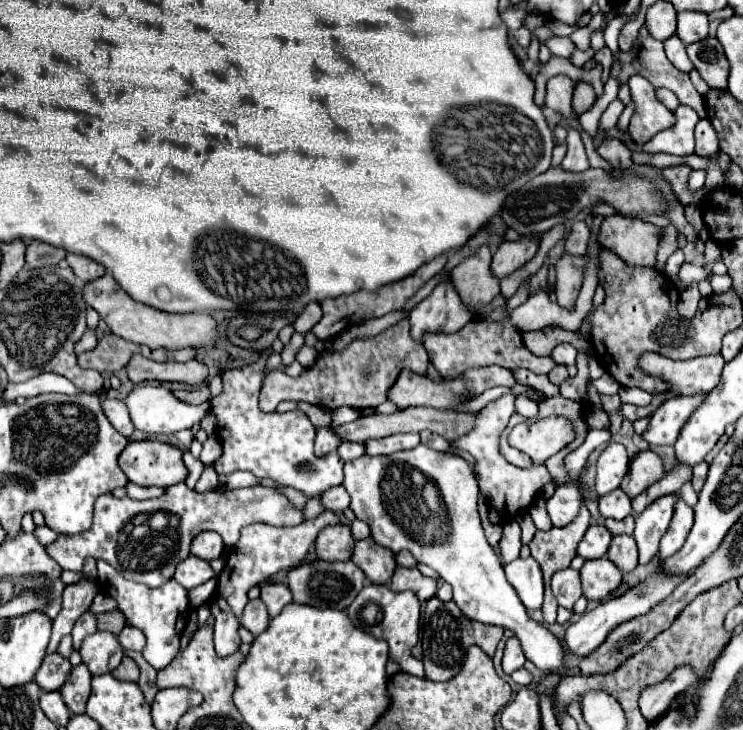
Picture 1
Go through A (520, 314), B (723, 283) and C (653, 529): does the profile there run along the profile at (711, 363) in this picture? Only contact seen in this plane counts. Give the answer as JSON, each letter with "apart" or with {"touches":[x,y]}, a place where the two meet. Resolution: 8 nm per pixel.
{"A":"apart","B":"apart","C":"apart"}

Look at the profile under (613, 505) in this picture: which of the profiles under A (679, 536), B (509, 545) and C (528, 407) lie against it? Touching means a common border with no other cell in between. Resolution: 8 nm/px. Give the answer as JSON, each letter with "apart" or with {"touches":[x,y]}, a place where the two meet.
{"A":"apart","B":"apart","C":"apart"}

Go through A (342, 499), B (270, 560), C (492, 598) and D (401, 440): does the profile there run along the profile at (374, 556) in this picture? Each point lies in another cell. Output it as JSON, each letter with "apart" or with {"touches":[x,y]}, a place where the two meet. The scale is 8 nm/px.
{"A":"apart","B":"apart","C":{"touches":[382,545]},"D":"apart"}

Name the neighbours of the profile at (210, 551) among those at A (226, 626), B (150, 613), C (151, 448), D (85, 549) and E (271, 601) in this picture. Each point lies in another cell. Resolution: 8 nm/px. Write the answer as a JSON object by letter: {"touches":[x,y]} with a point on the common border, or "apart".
{"A":"apart","B":"apart","C":"apart","D":{"touches":[203,531]},"E":"apart"}

